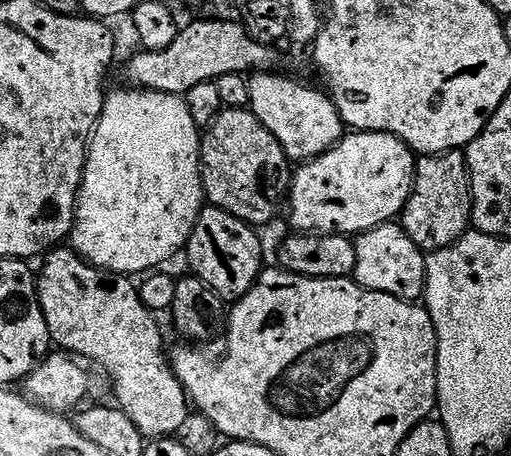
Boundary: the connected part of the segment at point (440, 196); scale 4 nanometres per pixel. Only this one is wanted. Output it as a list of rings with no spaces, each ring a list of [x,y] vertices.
[[[434,177],[421,185],[422,182],[411,192],[410,201],[406,204],[406,209],[400,218],[400,225],[410,225],[410,231],[407,234],[419,249],[423,245],[433,245],[436,251],[449,249],[466,234],[472,225],[472,194],[467,182],[465,180],[462,182],[458,177]]]

